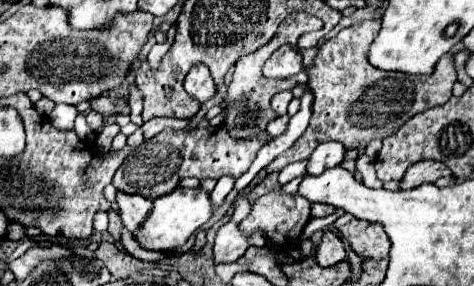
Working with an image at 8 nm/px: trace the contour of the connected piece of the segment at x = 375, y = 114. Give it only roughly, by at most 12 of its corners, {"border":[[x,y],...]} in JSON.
{"border":[[380,20],[326,40],[308,70],[312,118],[266,174],[316,144],[364,150],[442,106],[454,56],[432,76],[374,70]]}

